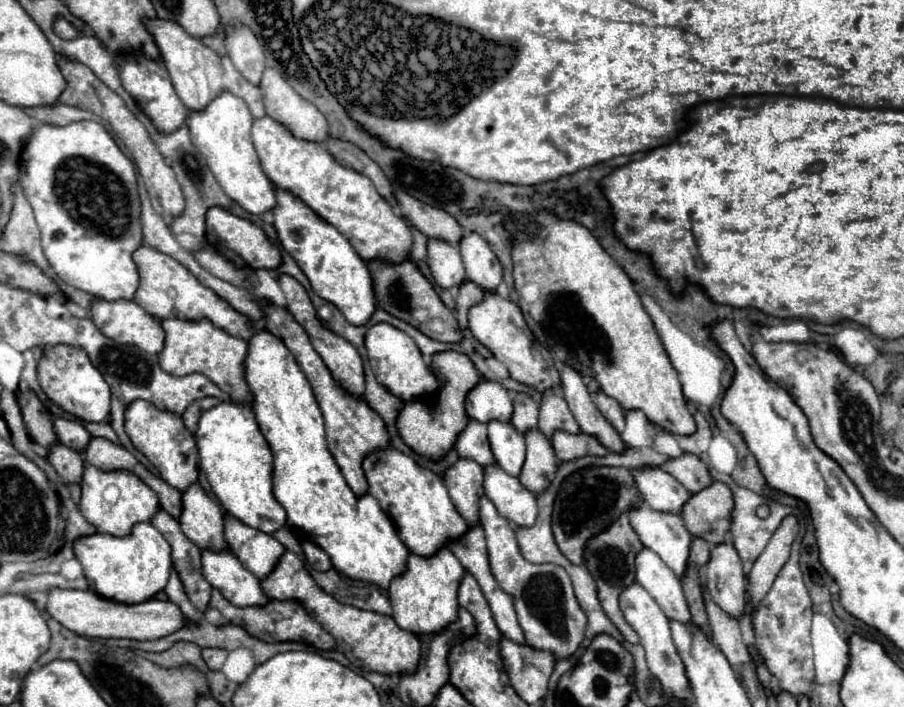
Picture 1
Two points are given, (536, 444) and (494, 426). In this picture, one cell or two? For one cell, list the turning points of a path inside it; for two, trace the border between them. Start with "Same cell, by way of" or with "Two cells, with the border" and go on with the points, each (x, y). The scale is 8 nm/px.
Two cells, with the border (518, 477), (520, 475), (520, 470), (523, 470), (524, 458), (526, 458), (526, 443), (524, 440), (524, 434)

